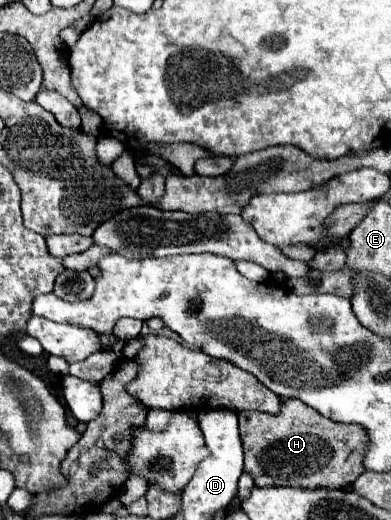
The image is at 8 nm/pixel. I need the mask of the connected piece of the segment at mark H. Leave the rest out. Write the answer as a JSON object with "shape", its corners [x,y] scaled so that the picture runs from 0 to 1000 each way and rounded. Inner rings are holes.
{"shape":[[[724,769],[714,796],[616,792],[611,827],[627,865],[621,908],[647,915],[657,938],[744,935],[780,942],[877,942],[928,912],[928,865],[939,854],[928,823],[847,812],[765,769]]]}

